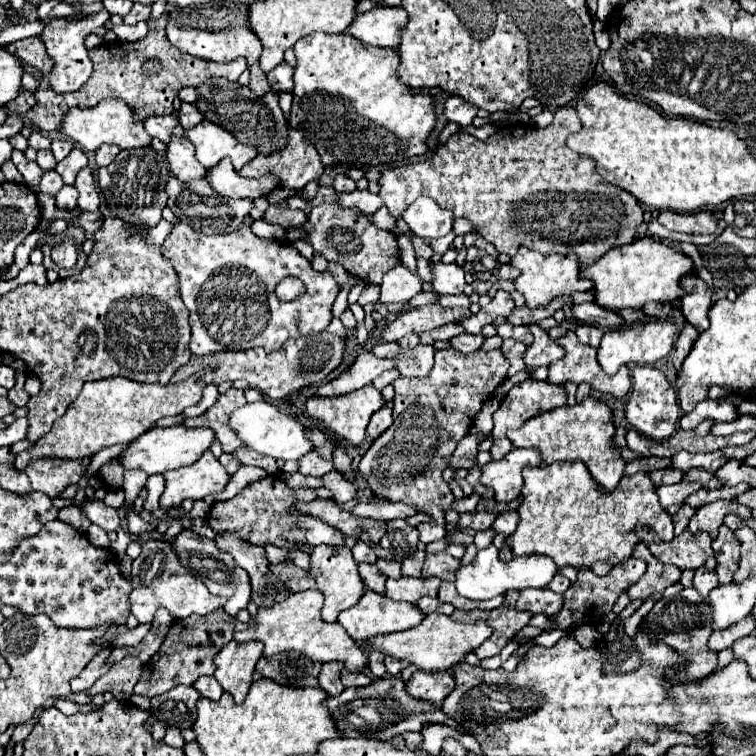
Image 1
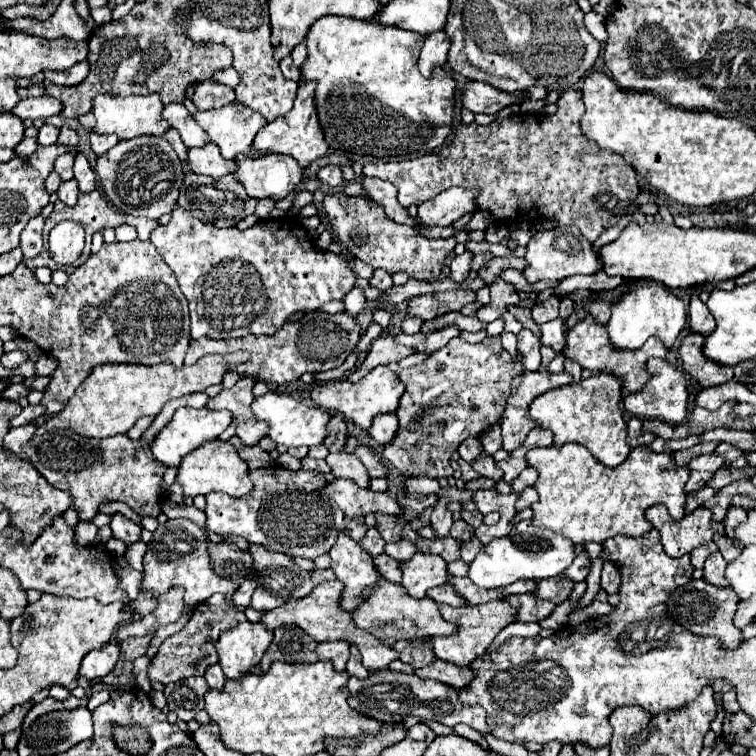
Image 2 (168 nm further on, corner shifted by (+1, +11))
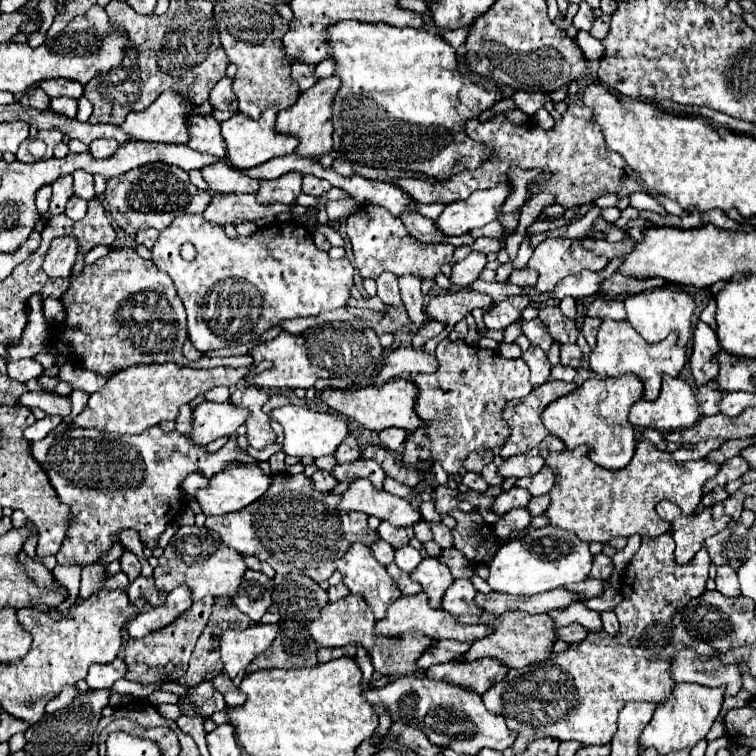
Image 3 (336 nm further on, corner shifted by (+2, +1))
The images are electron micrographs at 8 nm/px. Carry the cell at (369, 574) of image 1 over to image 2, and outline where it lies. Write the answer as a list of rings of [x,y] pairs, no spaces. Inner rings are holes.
[[[379,554],[373,558],[377,570],[381,572],[381,576],[389,582],[401,582],[401,572],[399,572],[399,562],[391,560],[391,556],[387,554]]]

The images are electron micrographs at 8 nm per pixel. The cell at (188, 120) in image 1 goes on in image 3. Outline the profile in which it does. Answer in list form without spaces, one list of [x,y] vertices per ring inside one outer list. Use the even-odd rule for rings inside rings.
[[[222,78],[210,92],[210,104],[214,110],[228,110],[228,112],[236,112],[238,110],[238,102],[234,98],[232,92],[232,80],[230,78]]]

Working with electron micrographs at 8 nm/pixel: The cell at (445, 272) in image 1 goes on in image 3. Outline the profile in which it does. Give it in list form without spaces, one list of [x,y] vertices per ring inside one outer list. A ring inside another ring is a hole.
[[[472,252],[470,256],[466,256],[464,260],[460,260],[452,266],[450,280],[452,280],[452,284],[466,288],[478,278],[478,274],[484,270],[484,266],[486,266],[486,256],[480,252]]]

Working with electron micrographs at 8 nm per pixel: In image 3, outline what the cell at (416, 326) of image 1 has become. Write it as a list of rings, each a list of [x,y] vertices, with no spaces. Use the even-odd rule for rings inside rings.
[[[460,288],[448,294],[440,294],[438,298],[432,298],[426,306],[428,320],[438,320],[448,326],[454,326],[460,322],[466,314],[474,310],[488,310],[492,306],[492,298],[480,292],[474,292],[470,288]]]

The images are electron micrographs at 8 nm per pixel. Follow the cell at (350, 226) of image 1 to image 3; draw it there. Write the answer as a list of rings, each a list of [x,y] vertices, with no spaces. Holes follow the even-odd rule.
[[[358,206],[356,214],[346,218],[346,234],[352,242],[354,262],[362,278],[378,278],[382,272],[392,272],[396,276],[414,274],[420,280],[434,280],[444,264],[452,264],[454,246],[448,242],[422,244],[408,234],[402,220],[390,214],[382,206]]]

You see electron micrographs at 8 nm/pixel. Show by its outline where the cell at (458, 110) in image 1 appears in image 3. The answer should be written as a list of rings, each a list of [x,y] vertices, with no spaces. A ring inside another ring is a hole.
[[[518,90],[518,92],[514,92],[512,96],[512,102],[516,104],[516,108],[520,108],[522,112],[526,112],[528,116],[534,116],[550,98],[548,98],[548,94],[542,94],[542,92],[522,92],[522,90]]]

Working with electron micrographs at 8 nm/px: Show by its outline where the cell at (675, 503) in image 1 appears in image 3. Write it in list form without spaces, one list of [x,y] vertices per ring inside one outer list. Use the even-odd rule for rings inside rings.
[[[734,456],[730,460],[726,460],[722,466],[720,466],[720,472],[712,478],[712,486],[726,486],[726,482],[730,480],[738,480],[746,470],[748,470],[748,462],[740,456]]]

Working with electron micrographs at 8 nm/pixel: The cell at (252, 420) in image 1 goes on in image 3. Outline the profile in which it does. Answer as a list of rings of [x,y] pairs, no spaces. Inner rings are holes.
[[[288,404],[288,406],[274,408],[270,412],[270,416],[284,428],[282,452],[288,454],[288,456],[298,456],[298,458],[302,458],[302,456],[312,456],[312,458],[328,456],[328,454],[332,454],[340,446],[340,442],[348,434],[348,424],[338,414],[314,412],[314,410],[308,410],[308,408],[302,408],[302,406]]]

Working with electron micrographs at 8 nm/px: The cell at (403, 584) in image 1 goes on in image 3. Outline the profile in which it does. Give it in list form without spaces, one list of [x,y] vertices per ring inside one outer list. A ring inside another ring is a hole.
[[[436,558],[422,560],[418,564],[418,568],[410,574],[410,578],[422,586],[422,592],[428,596],[428,604],[432,608],[440,608],[442,594],[454,582],[452,576],[450,576],[448,566],[444,566]]]

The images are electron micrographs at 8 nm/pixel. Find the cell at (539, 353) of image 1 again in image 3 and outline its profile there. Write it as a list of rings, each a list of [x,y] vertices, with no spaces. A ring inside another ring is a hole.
[[[560,344],[560,364],[562,366],[578,366],[582,360],[582,352],[576,344]]]

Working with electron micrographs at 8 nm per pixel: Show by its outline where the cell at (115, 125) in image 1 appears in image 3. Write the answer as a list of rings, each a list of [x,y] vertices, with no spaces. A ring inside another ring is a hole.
[[[174,92],[158,96],[150,108],[142,112],[130,112],[122,124],[122,130],[130,140],[142,142],[164,142],[164,144],[186,144],[188,130],[186,118],[194,104]]]

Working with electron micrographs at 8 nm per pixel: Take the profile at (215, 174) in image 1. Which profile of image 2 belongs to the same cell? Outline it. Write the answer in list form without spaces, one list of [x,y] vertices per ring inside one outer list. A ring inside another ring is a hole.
[[[263,154],[257,158],[239,156],[235,178],[251,198],[281,200],[303,180],[303,168],[291,156]]]

